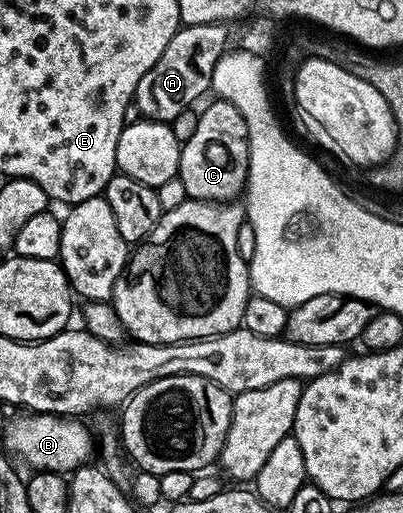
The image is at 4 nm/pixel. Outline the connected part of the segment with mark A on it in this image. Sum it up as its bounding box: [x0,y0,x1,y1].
[133,22,228,123]

